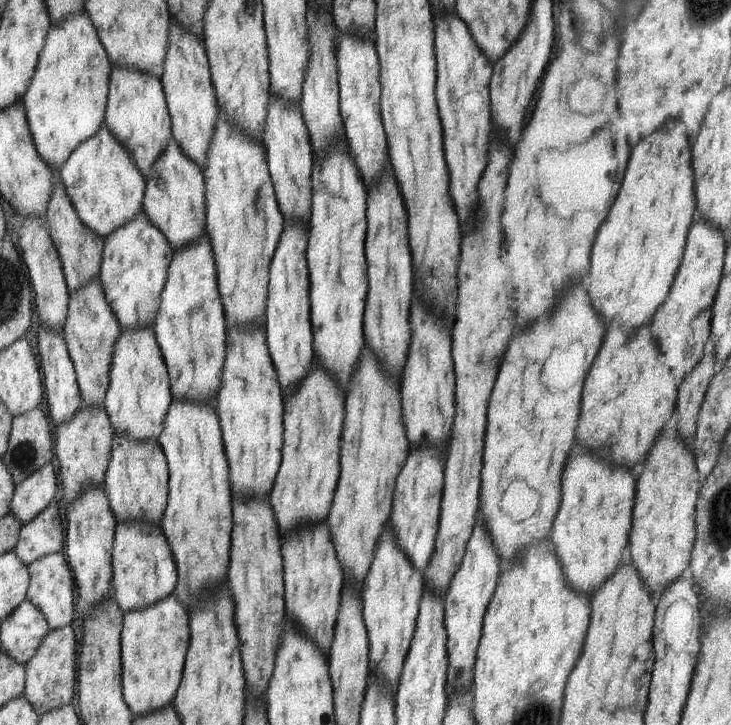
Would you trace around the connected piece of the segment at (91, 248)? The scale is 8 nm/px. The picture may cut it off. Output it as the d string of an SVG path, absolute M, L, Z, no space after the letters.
M53 171L56 178L56 190L53 193L52 200L48 206L47 226L52 234L53 244L56 244L60 254L68 289L71 294L76 293L91 283L95 278L99 278L104 261L104 243L105 239L95 234L79 218L76 208L69 200L65 185L62 183L60 171Z

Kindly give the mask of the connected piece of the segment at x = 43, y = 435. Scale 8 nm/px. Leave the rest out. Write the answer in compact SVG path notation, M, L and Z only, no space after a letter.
M41 407L30 410L25 414L15 417L12 433L10 434L9 450L3 460L12 471L14 481L18 485L35 474L40 468L47 466L53 460L53 448L56 448L56 440L51 434L51 424L47 418L47 412Z

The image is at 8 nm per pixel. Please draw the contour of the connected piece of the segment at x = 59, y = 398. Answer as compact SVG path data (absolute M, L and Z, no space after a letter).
M40 326L38 336L38 354L41 357L42 369L45 370L46 402L50 417L55 425L63 425L72 420L83 407L82 394L77 382L77 373L72 361L67 341L63 332L49 331Z

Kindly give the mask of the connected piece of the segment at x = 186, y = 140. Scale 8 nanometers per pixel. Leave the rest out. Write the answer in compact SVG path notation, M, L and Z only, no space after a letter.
M171 22L171 24L172 36L164 64L164 76L161 79L165 96L168 99L169 112L172 115L172 131L174 139L179 143L183 152L205 170L208 168L210 147L220 116L208 51L204 40L185 31L184 27L180 27L177 23Z

